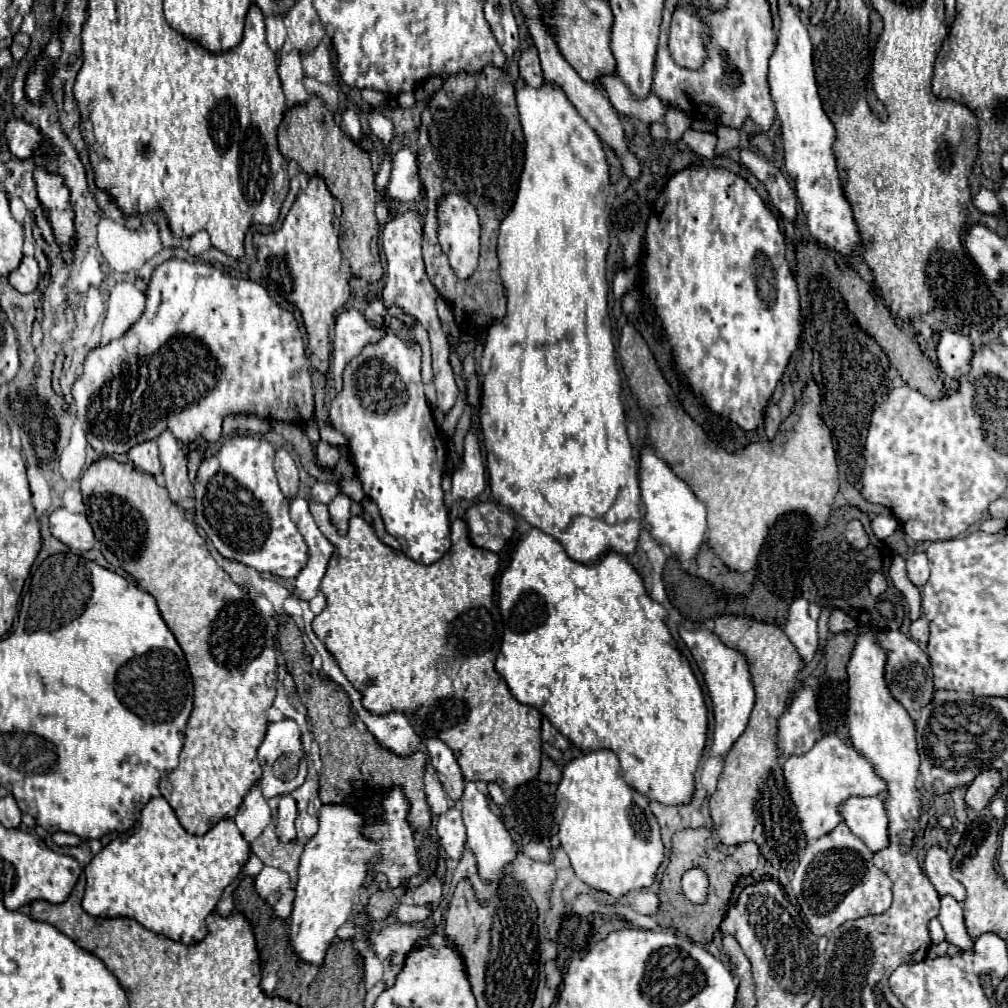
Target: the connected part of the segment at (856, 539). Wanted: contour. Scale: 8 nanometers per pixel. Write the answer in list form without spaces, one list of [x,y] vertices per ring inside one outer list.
[[[858,520],[848,522],[848,526],[846,526],[846,540],[852,546],[860,548],[860,550],[868,546],[868,536],[866,536],[866,532],[864,532],[864,528],[862,528],[862,524]]]

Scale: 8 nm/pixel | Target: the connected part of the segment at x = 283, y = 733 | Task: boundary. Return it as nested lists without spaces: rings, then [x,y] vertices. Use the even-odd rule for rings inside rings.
[[[280,720],[280,722],[268,724],[266,738],[258,748],[258,762],[264,770],[262,780],[260,780],[260,788],[262,788],[264,798],[290,794],[300,784],[304,784],[304,780],[306,780],[306,754],[302,750],[300,728],[294,720]]]

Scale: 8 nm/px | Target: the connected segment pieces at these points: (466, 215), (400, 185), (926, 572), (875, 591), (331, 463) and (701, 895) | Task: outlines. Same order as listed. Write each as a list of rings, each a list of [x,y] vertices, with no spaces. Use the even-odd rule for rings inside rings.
[[[446,192],[438,200],[436,208],[438,216],[438,242],[442,246],[442,252],[446,254],[450,268],[460,280],[468,280],[478,266],[478,250],[480,250],[480,224],[478,224],[478,214],[476,208],[460,194]]]
[[[402,146],[392,158],[388,194],[402,202],[416,202],[416,198],[424,198],[422,182],[418,176],[418,160],[408,146]]]
[[[916,552],[912,556],[906,558],[906,570],[908,570],[908,578],[916,588],[922,588],[928,578],[930,578],[930,566],[928,566],[928,558],[924,552]]]
[[[876,572],[876,574],[870,578],[870,594],[872,594],[872,596],[878,596],[882,594],[884,590],[886,590],[886,578],[884,578],[884,574]]]
[[[320,442],[318,444],[318,462],[326,468],[334,468],[340,460],[340,452],[336,446],[332,444],[326,444],[326,442]]]
[[[700,868],[688,870],[688,874],[684,874],[684,878],[682,878],[682,890],[690,902],[702,904],[706,900],[706,892],[708,892],[706,874]]]

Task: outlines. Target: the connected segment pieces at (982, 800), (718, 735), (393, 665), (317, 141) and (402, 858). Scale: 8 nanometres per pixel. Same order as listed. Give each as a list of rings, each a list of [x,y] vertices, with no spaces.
[[[988,770],[988,772],[978,774],[974,778],[974,782],[968,786],[966,806],[980,812],[992,800],[992,796],[1000,788],[1000,784],[1002,784],[1002,778],[1000,778],[998,770]]]
[[[680,628],[680,638],[684,640],[684,644],[688,644],[692,656],[696,658],[696,664],[704,674],[706,688],[712,698],[716,724],[714,724],[714,738],[712,738],[714,744],[712,744],[710,756],[726,756],[734,746],[734,742],[740,738],[740,734],[746,730],[750,710],[754,706],[754,686],[750,680],[748,664],[744,662],[744,656],[740,652],[724,646],[720,638],[716,638],[716,634],[710,630]]]
[[[310,502],[310,511],[314,515],[314,520],[322,534],[336,546],[336,552],[332,554],[328,570],[326,570],[324,580],[320,584],[320,592],[326,596],[326,608],[314,618],[312,630],[324,642],[328,652],[336,658],[336,662],[338,662],[340,670],[344,672],[344,676],[362,694],[362,706],[370,714],[388,714],[388,712],[410,714],[412,720],[414,720],[414,728],[416,728],[420,738],[438,738],[450,750],[454,750],[456,760],[460,764],[460,770],[462,770],[466,782],[482,780],[482,782],[498,782],[502,788],[516,788],[516,786],[526,784],[532,778],[536,778],[538,768],[540,768],[540,756],[542,756],[542,744],[540,744],[540,718],[542,716],[540,716],[540,712],[536,708],[520,704],[510,694],[504,678],[494,670],[494,660],[498,656],[500,642],[502,642],[502,620],[500,620],[498,606],[496,606],[496,600],[494,600],[494,578],[496,578],[496,572],[498,572],[498,554],[472,546],[470,540],[468,540],[464,520],[456,520],[450,526],[450,530],[452,530],[452,546],[450,546],[450,550],[440,558],[440,562],[436,562],[432,566],[422,566],[422,564],[412,562],[406,554],[394,552],[392,548],[382,544],[378,540],[374,528],[368,522],[364,522],[360,516],[352,516],[346,536],[338,536],[336,528],[328,520],[327,505]]]
[[[312,96],[306,106],[290,108],[284,116],[284,122],[278,130],[278,148],[286,160],[294,160],[308,178],[322,176],[330,194],[342,206],[340,218],[340,252],[352,268],[352,276],[366,278],[370,284],[376,284],[382,278],[380,254],[378,254],[378,220],[374,214],[376,190],[374,190],[374,172],[368,152],[354,144],[342,130],[336,126],[332,112],[326,110],[320,98]]]
[[[396,788],[388,790],[382,800],[382,820],[362,828],[362,816],[350,806],[322,806],[320,830],[308,840],[298,864],[296,898],[288,926],[290,946],[296,958],[322,966],[328,946],[336,940],[338,928],[348,920],[352,912],[352,898],[364,884],[368,870],[386,870],[386,878],[392,888],[400,886],[400,880],[418,872],[416,848],[412,830],[406,822],[408,800]]]

